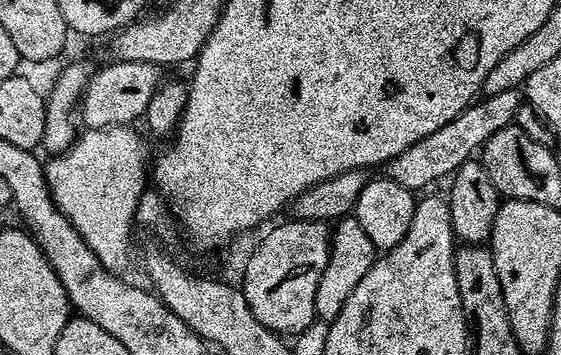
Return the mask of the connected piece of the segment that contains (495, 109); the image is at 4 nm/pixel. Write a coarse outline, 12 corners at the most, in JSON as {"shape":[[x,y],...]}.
{"shape":[[516,89],[476,98],[390,159],[386,178],[422,192],[514,124]]}

